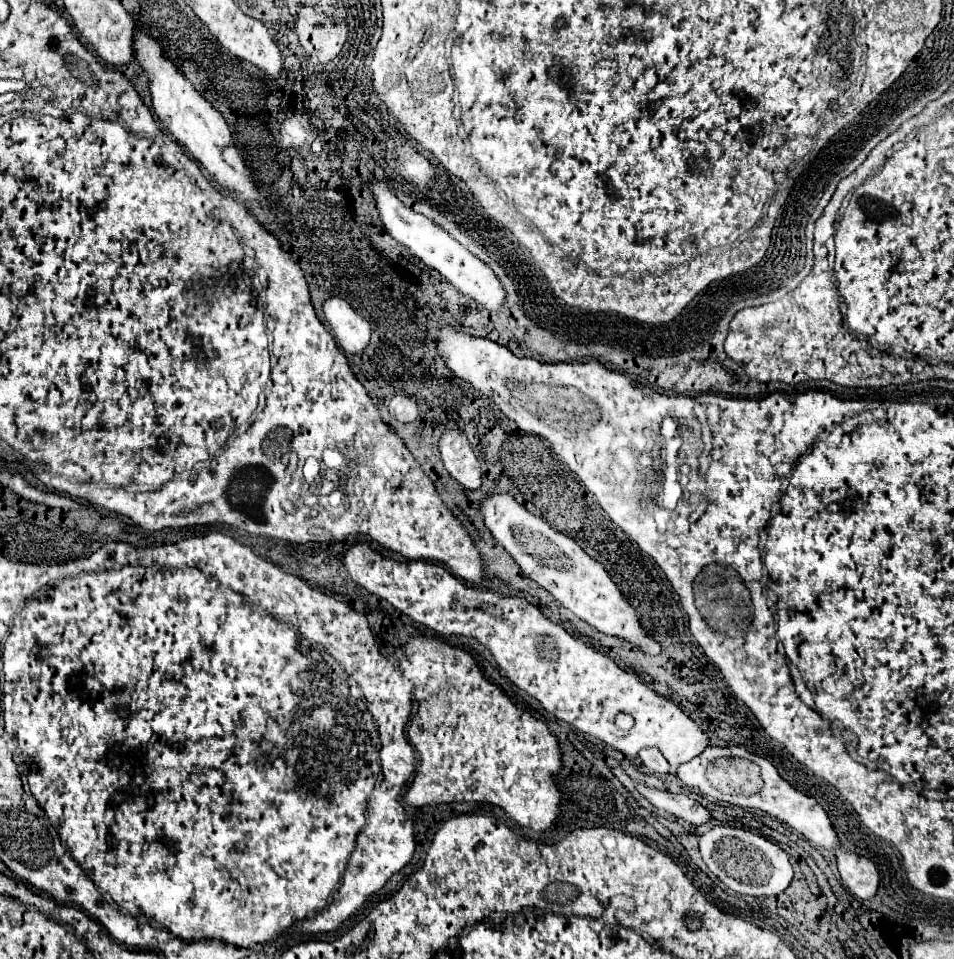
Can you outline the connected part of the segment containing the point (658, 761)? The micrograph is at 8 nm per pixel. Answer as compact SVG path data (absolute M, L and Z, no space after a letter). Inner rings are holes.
M642 749L638 753L638 757L642 759L642 763L652 771L652 773L658 773L658 775L666 775L668 773L668 761L664 759L664 755L658 751L658 749Z

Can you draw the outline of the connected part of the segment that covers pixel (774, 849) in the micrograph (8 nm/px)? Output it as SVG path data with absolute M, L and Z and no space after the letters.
M716 825L698 837L698 847L708 869L734 893L742 895L778 895L792 881L792 865L788 855L772 841L746 829Z

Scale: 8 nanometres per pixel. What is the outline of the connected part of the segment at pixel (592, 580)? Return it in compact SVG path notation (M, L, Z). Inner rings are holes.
M490 493L478 503L478 513L482 515L484 525L490 529L496 543L506 549L506 553L520 565L524 575L546 589L576 617L602 633L626 639L642 647L648 655L660 653L660 643L646 635L634 607L612 581L610 573L598 561L594 561L574 539L538 519L510 493Z

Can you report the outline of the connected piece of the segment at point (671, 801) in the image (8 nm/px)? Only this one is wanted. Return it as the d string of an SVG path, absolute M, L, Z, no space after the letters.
M636 783L636 789L656 809L672 813L674 817L680 817L692 825L702 825L702 823L710 821L708 809L704 809L698 801L694 801L686 795L676 795L676 793L668 793L662 789L654 789L654 787L648 787L644 783Z

